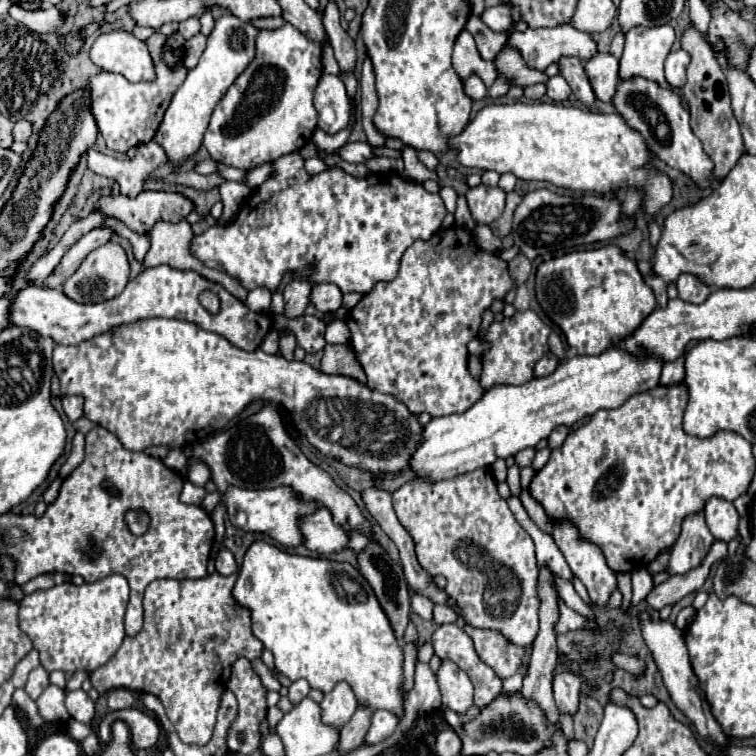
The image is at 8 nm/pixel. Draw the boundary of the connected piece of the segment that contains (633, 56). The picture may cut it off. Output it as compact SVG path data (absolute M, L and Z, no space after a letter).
M669 24L649 26L649 28L645 28L645 26L631 28L625 36L625 48L623 48L623 56L621 56L619 76L621 78L643 76L643 78L651 78L651 80L659 82L665 88L671 88L671 86L667 86L667 80L663 76L663 62L665 62L669 50L671 50L673 42L675 42L675 30Z

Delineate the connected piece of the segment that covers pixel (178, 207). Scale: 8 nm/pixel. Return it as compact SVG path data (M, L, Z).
M143 190L135 198L103 196L99 208L107 216L115 216L135 232L149 232L157 222L181 222L195 204L179 192Z

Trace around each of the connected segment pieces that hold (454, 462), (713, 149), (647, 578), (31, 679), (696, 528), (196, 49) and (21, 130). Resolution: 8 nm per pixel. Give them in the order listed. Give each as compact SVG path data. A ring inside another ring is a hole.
M609 348L597 356L567 358L551 376L533 378L521 386L491 386L485 396L465 414L431 418L423 426L421 442L409 458L415 478L439 482L463 472L493 464L497 458L515 456L523 448L537 446L561 424L575 424L579 418L601 408L617 408L633 394L659 384L663 362L657 358L639 360L623 350Z
M689 26L687 32L683 32L681 48L691 54L691 64L687 68L687 84L681 90L685 102L689 104L691 128L693 128L693 134L703 142L705 154L715 164L713 174L711 174L713 180L721 182L731 172L731 168L737 164L741 154L745 152L739 122L735 120L733 110L731 110L731 102L729 102L727 80L721 72L721 66L717 64L717 60L713 56L713 50L711 50L709 42L693 26Z
M635 570L631 574L633 578L633 600L631 600L631 606L637 606L639 602L643 602L647 598L647 594L655 588L653 584L653 578L647 570Z
M43 666L35 668L28 676L27 684L25 684L25 692L29 694L33 700L39 698L39 694L49 686L49 672L43 670Z
M695 512L683 520L683 530L677 542L671 548L671 558L669 558L669 568L667 572L671 574L683 574L705 558L709 546L713 544L713 536L705 524L705 514Z
M195 34L193 38L189 38L189 40L185 42L185 60L183 60L185 68L191 70L191 68L197 64L201 52L205 50L205 42L207 42L207 38L205 38L203 34Z
M19 120L15 124L15 130L13 130L13 138L15 142L21 142L21 140L29 140L33 134L33 122L27 122L27 120Z

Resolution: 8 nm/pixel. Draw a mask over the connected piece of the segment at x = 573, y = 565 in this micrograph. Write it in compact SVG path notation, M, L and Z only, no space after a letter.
M567 522L553 524L553 538L559 542L573 574L585 584L593 604L605 606L613 590L617 590L617 574L607 566L599 546L579 538L579 532Z

